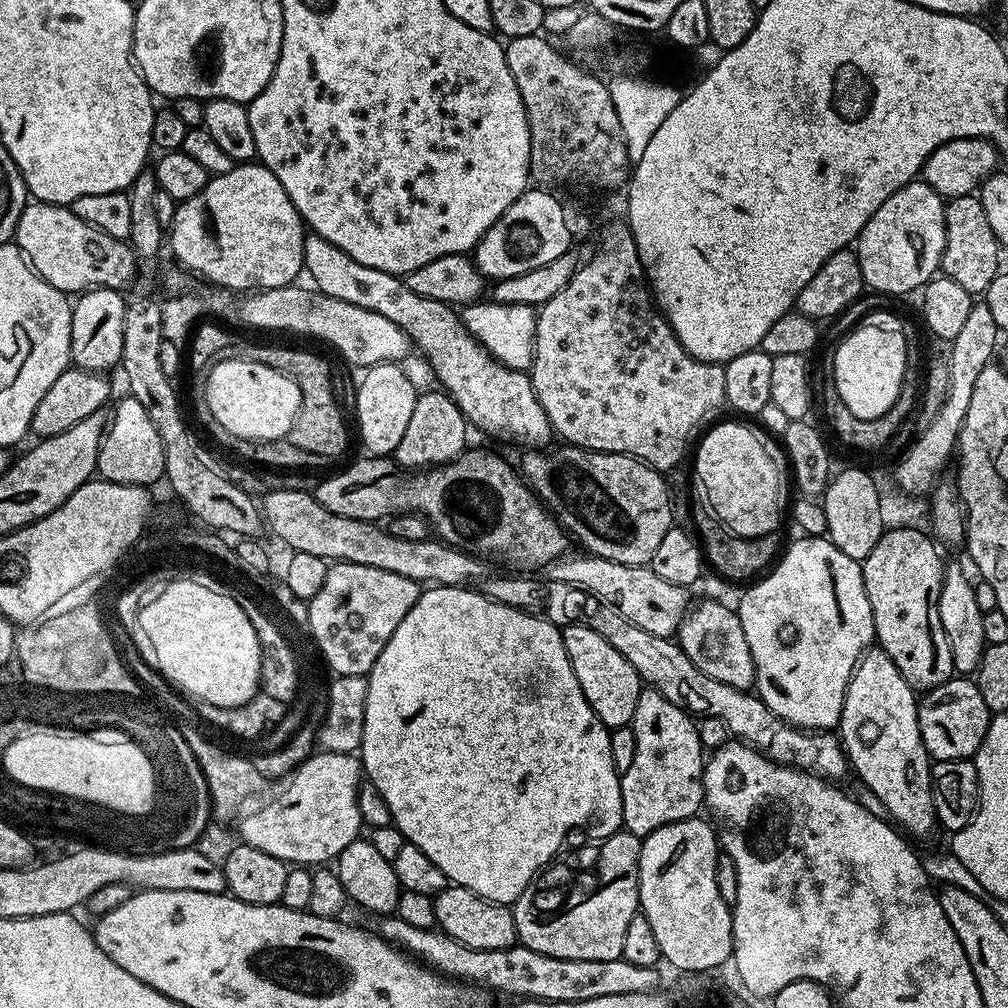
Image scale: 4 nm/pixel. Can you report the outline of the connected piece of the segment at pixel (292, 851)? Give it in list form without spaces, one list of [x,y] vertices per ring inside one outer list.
[[[317,751],[287,777],[281,796],[240,820],[239,839],[292,866],[324,866],[361,835],[358,790],[362,765],[347,752]]]

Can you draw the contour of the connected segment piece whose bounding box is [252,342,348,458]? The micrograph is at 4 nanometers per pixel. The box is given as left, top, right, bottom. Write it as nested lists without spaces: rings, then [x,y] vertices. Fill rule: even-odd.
[[[258,342],[258,350],[252,350],[252,360],[286,374],[298,386],[300,409],[287,440],[302,450],[310,450],[310,454],[322,454],[329,458],[342,455],[348,448],[348,428],[344,425],[344,416],[332,389],[332,372],[327,362],[316,352],[307,352],[304,348],[279,348],[268,342]]]

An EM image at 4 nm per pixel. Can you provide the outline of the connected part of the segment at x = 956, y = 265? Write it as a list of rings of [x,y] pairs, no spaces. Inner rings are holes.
[[[971,194],[964,197],[949,199],[944,206],[946,218],[946,246],[940,259],[939,271],[945,276],[954,278],[958,286],[967,292],[982,294],[990,282],[1002,270],[1000,255],[1002,249],[994,230],[990,230],[990,221],[986,218],[986,210],[982,210],[979,195]]]

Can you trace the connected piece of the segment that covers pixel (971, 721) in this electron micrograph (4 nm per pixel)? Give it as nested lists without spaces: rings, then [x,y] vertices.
[[[953,678],[942,682],[923,693],[918,700],[918,726],[922,742],[933,761],[975,757],[986,738],[989,719],[986,701],[972,678]]]

